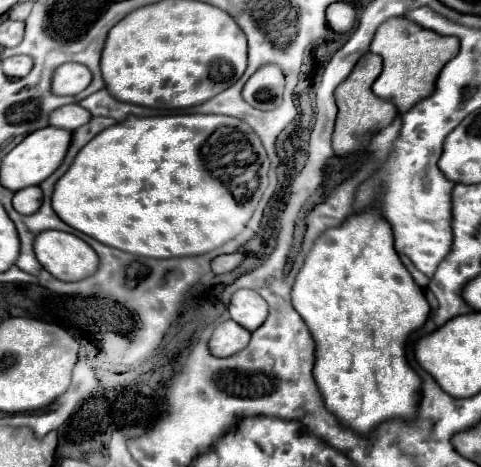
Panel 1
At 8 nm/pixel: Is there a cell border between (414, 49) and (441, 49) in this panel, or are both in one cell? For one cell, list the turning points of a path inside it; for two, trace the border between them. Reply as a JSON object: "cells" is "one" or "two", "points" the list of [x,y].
{"cells":"one","points":[[428,45]]}

